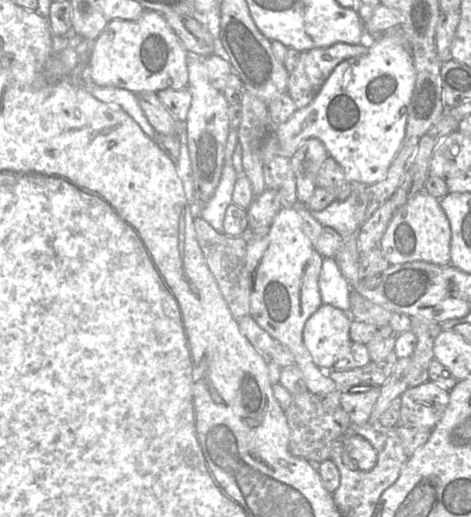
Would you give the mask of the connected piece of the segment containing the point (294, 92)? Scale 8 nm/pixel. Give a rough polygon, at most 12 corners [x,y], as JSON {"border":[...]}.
{"border":[[272,41],[288,71],[286,95],[310,104],[344,60],[365,55],[361,44],[289,50]]}

